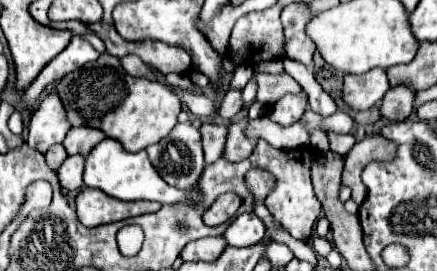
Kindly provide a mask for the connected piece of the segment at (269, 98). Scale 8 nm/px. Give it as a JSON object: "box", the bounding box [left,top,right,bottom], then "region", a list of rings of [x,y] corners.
{"box":[256,74,302,104],"region":[[[256,74],[256,82],[258,82],[258,100],[268,102],[268,104],[278,102],[278,98],[282,98],[284,94],[290,94],[290,92],[300,94],[302,92],[300,84],[288,74],[280,74],[280,76]]]}

